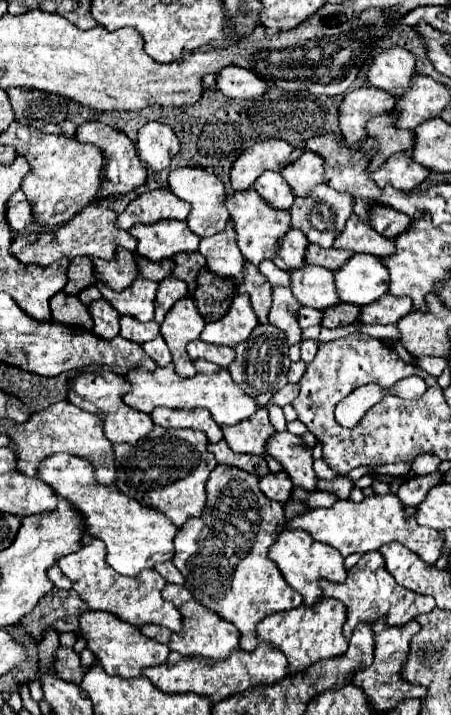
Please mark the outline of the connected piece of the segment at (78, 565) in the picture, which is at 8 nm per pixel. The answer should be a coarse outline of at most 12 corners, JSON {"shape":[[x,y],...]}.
{"shape":[[88,536],[58,566],[90,606],[138,628],[180,632],[182,616],[160,596],[156,570],[136,578],[106,564]]}

